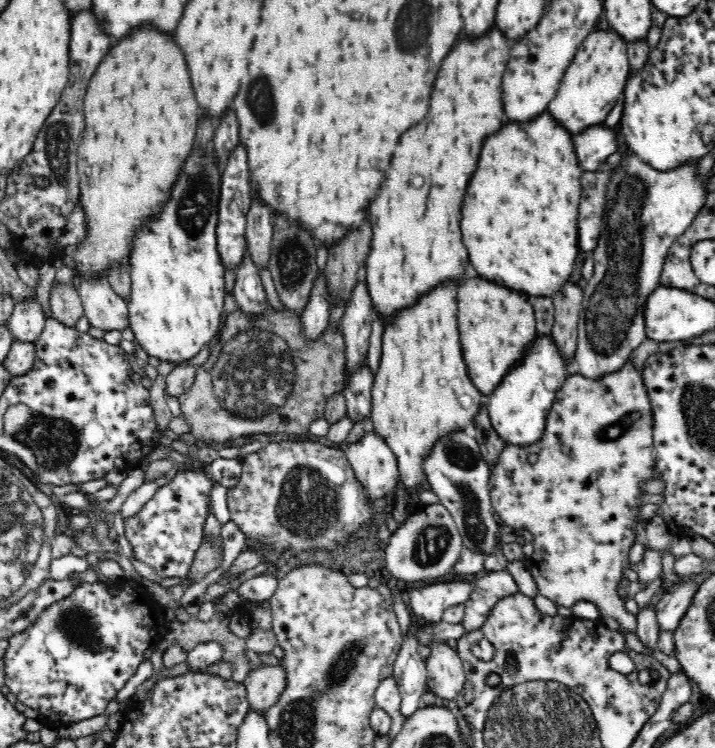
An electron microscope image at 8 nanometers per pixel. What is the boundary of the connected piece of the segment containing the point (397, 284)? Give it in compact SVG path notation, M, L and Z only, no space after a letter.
M495 24L480 38L460 38L440 66L428 116L404 134L392 154L384 188L368 210L374 236L364 273L383 326L394 320L396 312L416 306L436 284L466 278L470 260L460 234L460 208L484 138L502 126L502 76L511 45Z

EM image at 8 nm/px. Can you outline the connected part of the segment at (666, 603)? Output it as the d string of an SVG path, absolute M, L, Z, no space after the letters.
M695 581L678 583L669 590L669 593L662 595L662 598L655 605L656 619L658 619L658 625L660 625L660 632L662 629L673 632L679 625L698 587Z

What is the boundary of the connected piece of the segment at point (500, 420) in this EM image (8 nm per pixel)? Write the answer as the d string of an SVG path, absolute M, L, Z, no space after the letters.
M536 335L527 353L512 370L508 370L500 386L484 399L488 407L490 423L496 429L496 433L502 437L504 444L532 445L542 438L552 403L570 374L571 371L566 368L566 361L560 349L554 345L554 339L550 335Z

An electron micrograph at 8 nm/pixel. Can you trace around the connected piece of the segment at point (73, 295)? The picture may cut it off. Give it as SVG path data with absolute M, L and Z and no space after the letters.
M76 280L70 284L56 284L50 290L50 310L52 317L68 327L74 327L85 316Z

